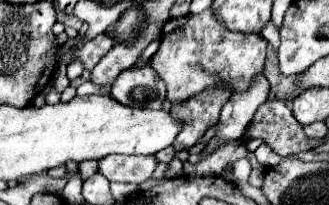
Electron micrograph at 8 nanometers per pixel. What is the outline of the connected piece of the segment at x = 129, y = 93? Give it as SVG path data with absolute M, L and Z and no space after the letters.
M126 69L118 75L112 85L112 97L128 107L148 107L162 109L162 101L166 99L166 89L154 69Z

